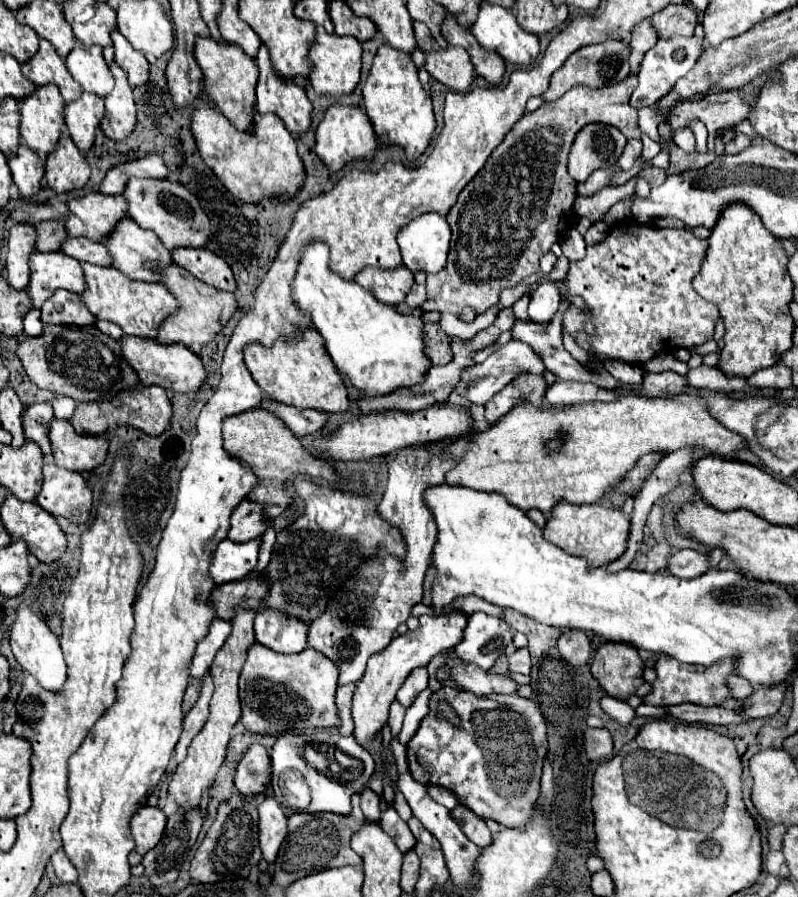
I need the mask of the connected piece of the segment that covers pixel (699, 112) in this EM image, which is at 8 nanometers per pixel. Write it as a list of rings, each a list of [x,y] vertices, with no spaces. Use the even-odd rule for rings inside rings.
[[[721,93],[721,95],[707,95],[703,101],[683,101],[677,105],[671,115],[669,123],[675,129],[685,127],[691,119],[701,119],[707,125],[708,150],[714,152],[715,132],[721,127],[735,125],[747,119],[751,107],[747,107],[737,93]]]

